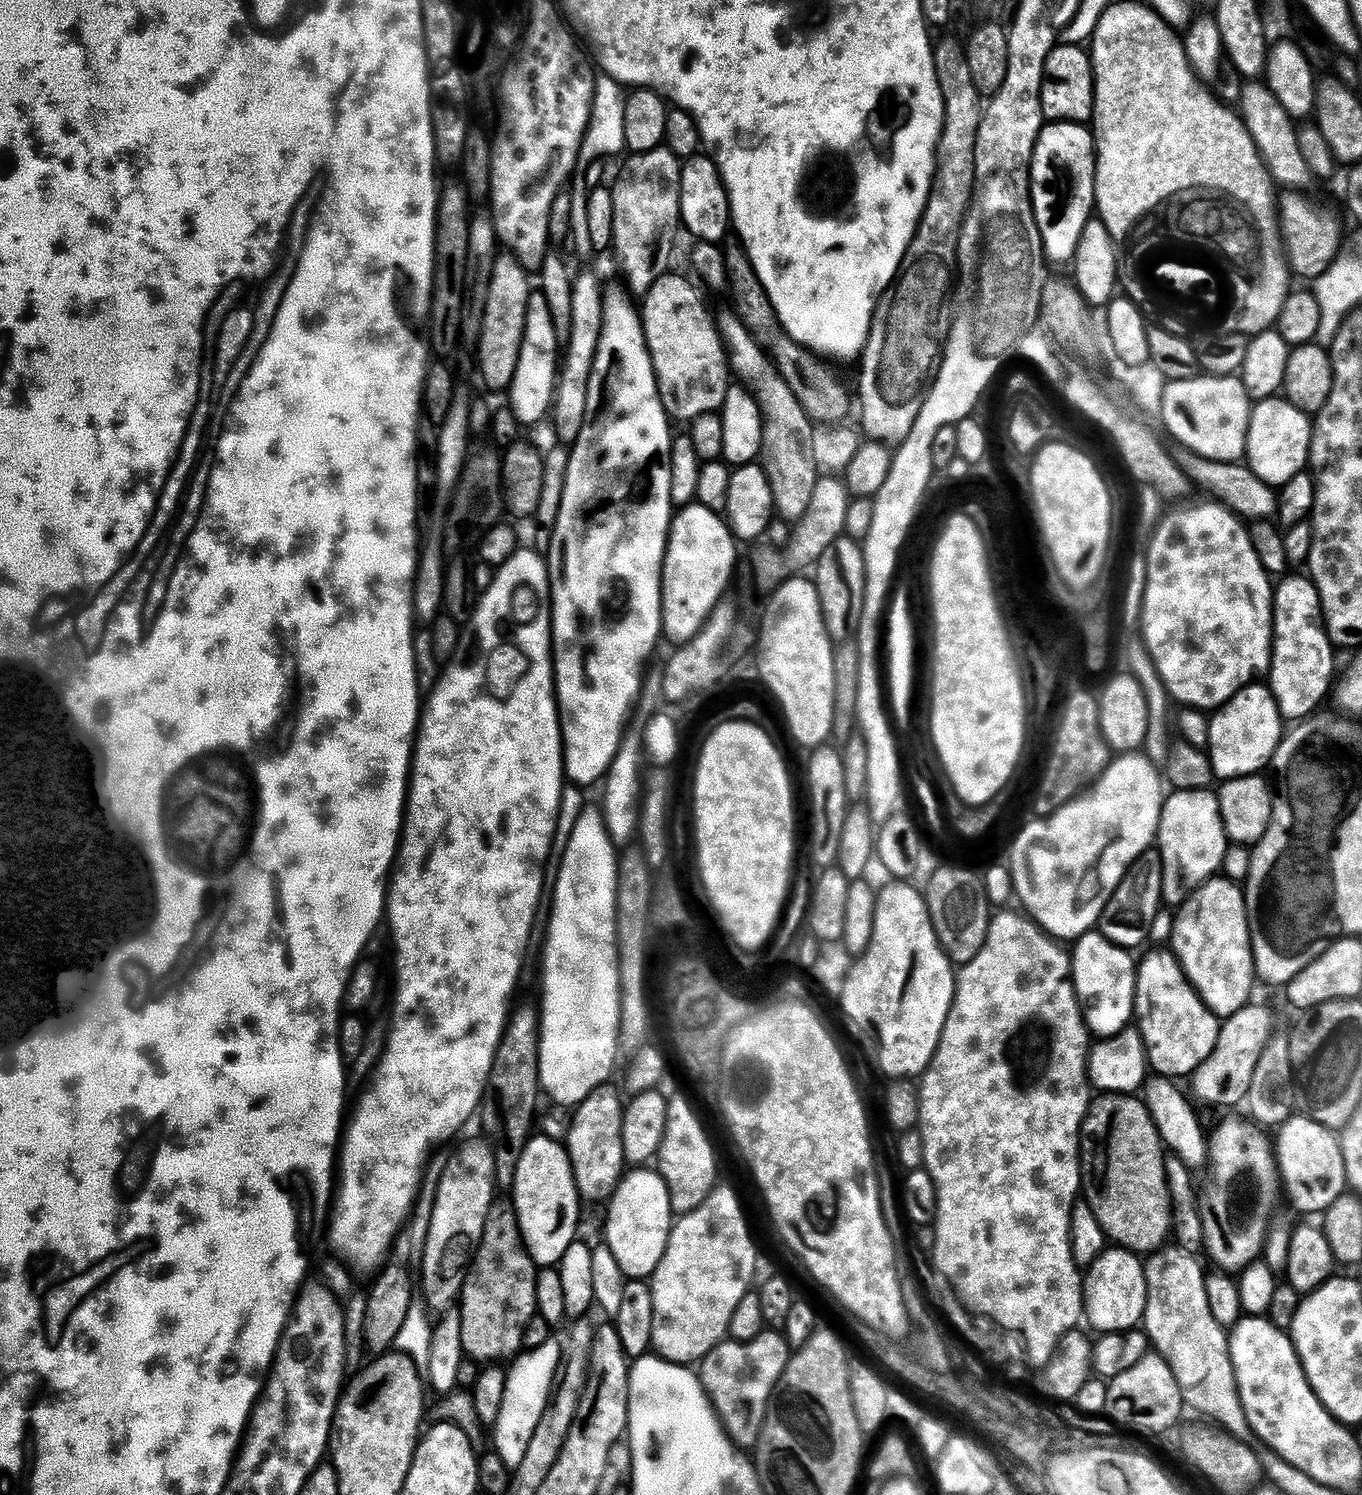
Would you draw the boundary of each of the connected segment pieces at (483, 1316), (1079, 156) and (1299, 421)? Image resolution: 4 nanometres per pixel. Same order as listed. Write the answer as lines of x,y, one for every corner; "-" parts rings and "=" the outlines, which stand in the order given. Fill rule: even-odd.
497,1197
490,1206
484,1227
480,1233
482,1246
478,1262
462,1280
462,1293
458,1299
458,1313
461,1320
461,1340
465,1355
481,1364
500,1362
500,1359
511,1361
523,1349
525,1327
530,1318
538,1314
538,1266
524,1247
523,1237
517,1222
515,1201
509,1197
=
1060,122
1053,132
1045,131
1036,139
1036,148
1030,161
1030,216
1036,219
1036,228
1040,231
1042,251
1049,261
1071,261
1076,255
1076,246
1082,230
1094,216
1094,192
1090,180
1084,177
1084,171
1090,168
1090,132
1080,122
=
1287,398
1261,400
1253,407
1248,441
1246,442
1246,464
1262,483
1268,485
1268,474
1272,464
1272,474
1278,482
1278,490
1290,482
1300,472
1309,467
1312,454
1313,421
1309,413
1296,407

